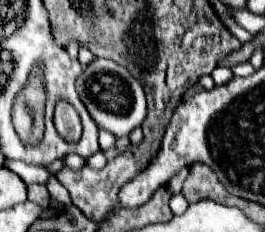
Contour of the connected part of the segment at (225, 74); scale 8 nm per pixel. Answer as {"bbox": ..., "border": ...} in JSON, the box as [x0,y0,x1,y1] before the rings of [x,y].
{"bbox":[210,67,232,85],"border":[[[216,67],[210,73],[210,77],[214,79],[214,85],[224,85],[224,83],[228,83],[232,79],[232,71],[228,67]]]}

